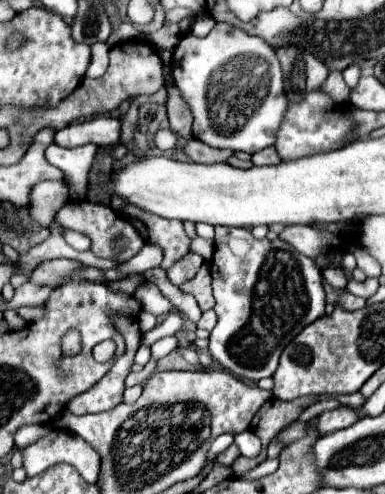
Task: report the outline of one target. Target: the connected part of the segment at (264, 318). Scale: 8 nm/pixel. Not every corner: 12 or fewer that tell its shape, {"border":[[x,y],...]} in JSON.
{"border":[[216,226],[208,350],[258,382],[324,316],[288,242]]}

